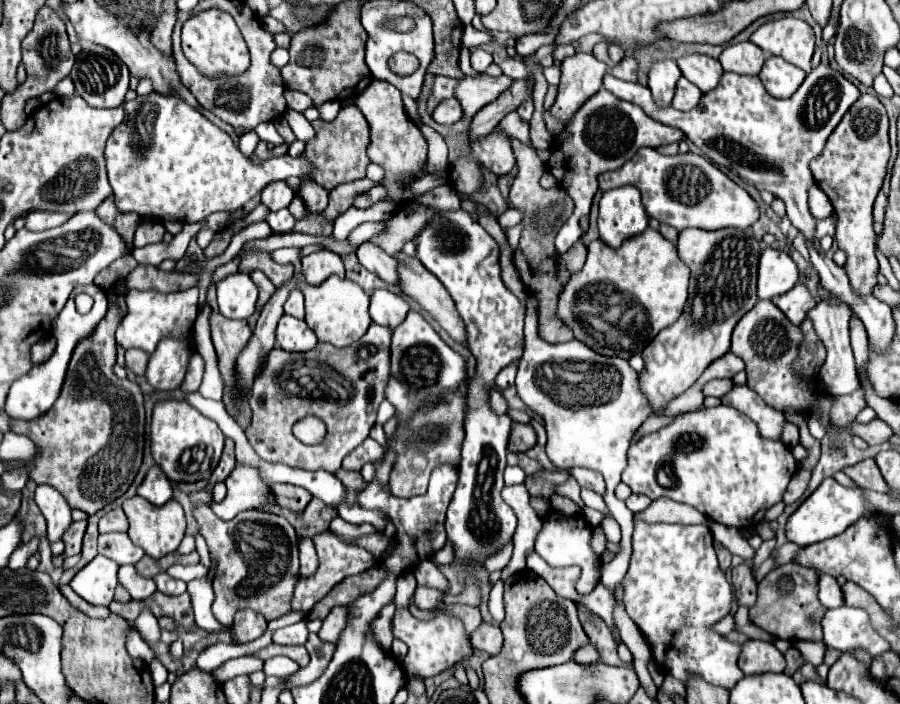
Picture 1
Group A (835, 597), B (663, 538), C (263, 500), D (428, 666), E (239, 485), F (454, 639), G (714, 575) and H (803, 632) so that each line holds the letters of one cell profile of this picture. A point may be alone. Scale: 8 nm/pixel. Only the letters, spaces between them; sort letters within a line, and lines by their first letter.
A
B G
C E
D F
H

